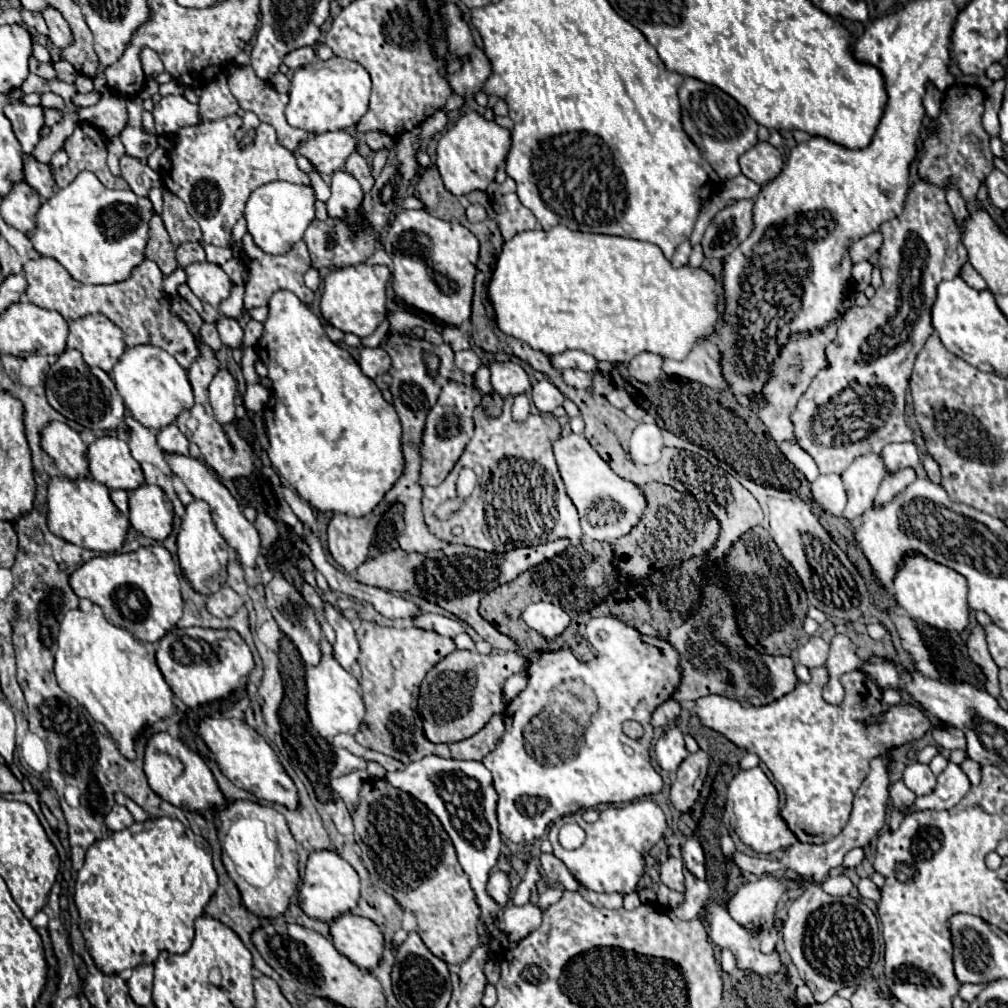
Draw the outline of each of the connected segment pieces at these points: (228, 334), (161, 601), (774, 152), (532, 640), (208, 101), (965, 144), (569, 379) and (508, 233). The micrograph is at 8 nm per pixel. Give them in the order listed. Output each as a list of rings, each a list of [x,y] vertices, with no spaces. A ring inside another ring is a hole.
[[[221,314],[221,320],[217,320],[217,330],[219,330],[221,342],[225,346],[229,346],[229,348],[239,348],[241,346],[243,330],[241,330],[241,326],[235,318],[229,318],[229,316]]]
[[[163,544],[141,546],[137,552],[97,556],[81,564],[69,578],[73,592],[101,606],[107,620],[139,640],[161,640],[181,618],[183,600],[169,550]]]
[[[759,142],[739,158],[739,164],[741,164],[741,172],[747,178],[763,186],[781,172],[783,158],[779,150],[773,148],[769,142]]]
[[[591,542],[587,548],[587,556],[579,556],[579,554],[567,554],[567,552],[577,552],[577,548],[569,548],[561,554],[561,558],[551,560],[551,562],[543,562],[537,564],[535,568],[523,572],[521,576],[517,576],[515,580],[491,590],[489,594],[485,594],[485,598],[481,600],[479,606],[479,614],[491,622],[499,632],[503,632],[505,636],[509,636],[517,646],[519,646],[519,654],[521,656],[537,656],[537,650],[547,650],[547,640],[543,636],[533,636],[531,632],[527,634],[527,628],[521,626],[521,612],[527,604],[531,602],[553,602],[559,604],[569,616],[581,614],[591,610],[593,606],[597,606],[619,582],[619,574],[617,570],[611,566],[611,556],[613,550],[609,544],[601,544],[601,542]]]
[[[219,74],[203,88],[203,94],[199,98],[199,114],[201,120],[219,120],[225,116],[231,116],[239,110],[239,104],[235,96],[227,88],[225,74]]]
[[[953,84],[951,88],[947,88],[941,106],[941,116],[937,120],[941,130],[939,134],[933,134],[923,142],[925,154],[919,160],[921,178],[941,188],[945,188],[947,182],[955,182],[967,202],[975,200],[981,180],[985,180],[995,170],[993,154],[989,150],[989,136],[981,124],[981,116],[985,110],[983,102],[985,102],[985,92],[979,86]]]
[[[567,368],[561,372],[565,384],[573,386],[573,388],[589,388],[591,384],[591,376],[587,372],[581,372],[581,370],[573,370],[573,368]]]
[[[505,194],[493,200],[491,206],[495,210],[495,220],[505,240],[511,240],[515,232],[533,230],[537,226],[537,218],[519,202],[517,194]]]

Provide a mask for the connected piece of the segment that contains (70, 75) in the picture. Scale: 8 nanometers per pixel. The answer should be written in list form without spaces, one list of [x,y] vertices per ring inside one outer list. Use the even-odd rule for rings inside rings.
[[[55,62],[55,64],[53,64],[53,68],[55,68],[55,72],[57,72],[57,78],[59,78],[59,80],[69,82],[69,84],[73,84],[73,82],[75,82],[77,72],[75,72],[75,68],[73,68],[69,62]]]

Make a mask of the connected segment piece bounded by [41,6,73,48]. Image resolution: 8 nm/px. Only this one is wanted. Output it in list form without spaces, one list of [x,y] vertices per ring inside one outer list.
[[[47,6],[45,10],[41,10],[47,26],[49,26],[49,38],[51,42],[57,46],[57,48],[63,48],[67,44],[71,44],[73,36],[71,36],[71,30],[65,22],[65,18],[61,16],[61,12],[57,12],[53,6]]]

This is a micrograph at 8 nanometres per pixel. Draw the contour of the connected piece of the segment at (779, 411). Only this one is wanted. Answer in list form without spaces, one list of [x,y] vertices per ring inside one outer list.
[[[835,320],[827,330],[821,332],[813,332],[807,336],[795,336],[791,338],[791,342],[781,350],[777,362],[773,364],[773,376],[765,386],[765,396],[769,398],[769,404],[765,408],[757,408],[753,404],[753,398],[749,398],[751,408],[757,412],[757,416],[761,418],[761,422],[767,426],[769,434],[773,440],[793,440],[793,424],[789,422],[789,414],[793,412],[799,396],[807,390],[809,382],[813,380],[813,376],[827,366],[825,362],[825,346],[835,338],[835,330],[837,330],[839,320]]]

